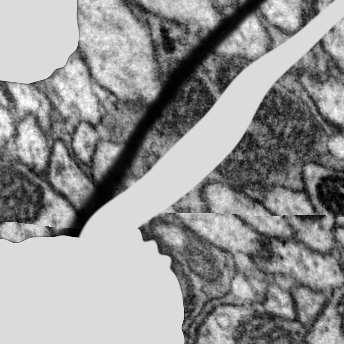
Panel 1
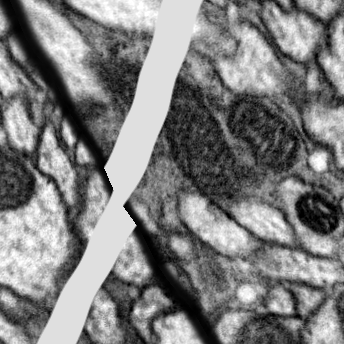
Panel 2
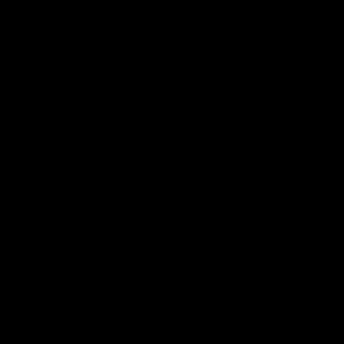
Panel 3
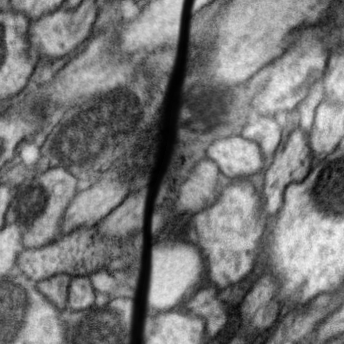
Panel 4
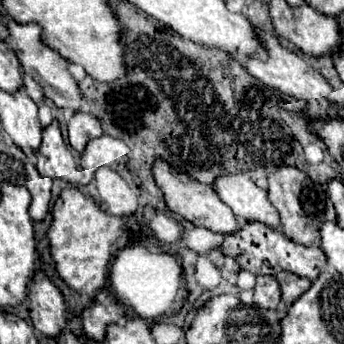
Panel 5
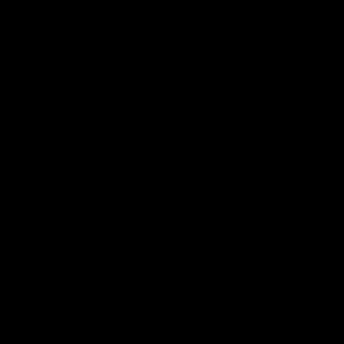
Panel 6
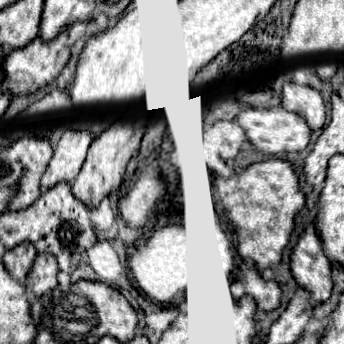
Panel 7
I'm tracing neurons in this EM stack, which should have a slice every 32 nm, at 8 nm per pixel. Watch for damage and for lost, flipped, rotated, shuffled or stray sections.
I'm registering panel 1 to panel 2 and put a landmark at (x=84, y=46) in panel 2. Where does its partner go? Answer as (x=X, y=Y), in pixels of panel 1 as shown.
(x=142, y=38)

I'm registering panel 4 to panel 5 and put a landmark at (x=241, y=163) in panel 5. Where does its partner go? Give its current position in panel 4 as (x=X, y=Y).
(x=107, y=165)

